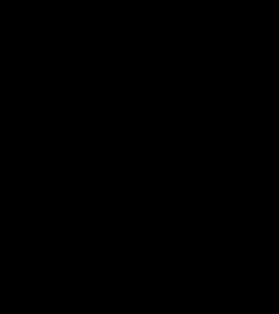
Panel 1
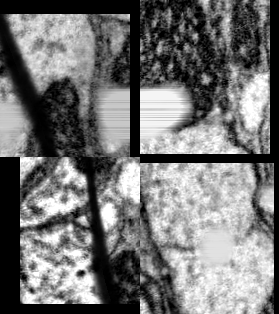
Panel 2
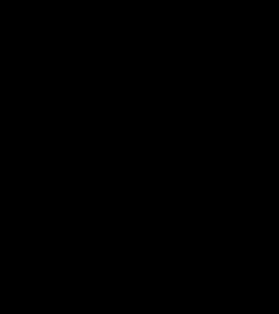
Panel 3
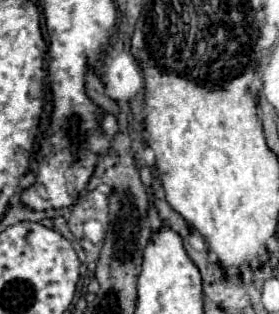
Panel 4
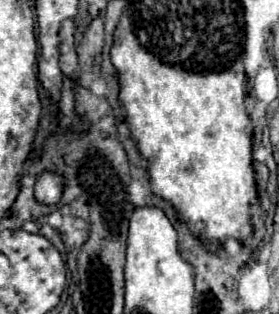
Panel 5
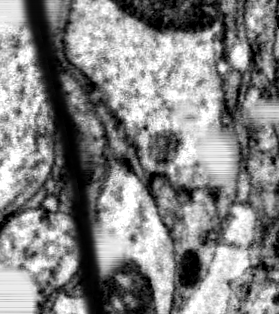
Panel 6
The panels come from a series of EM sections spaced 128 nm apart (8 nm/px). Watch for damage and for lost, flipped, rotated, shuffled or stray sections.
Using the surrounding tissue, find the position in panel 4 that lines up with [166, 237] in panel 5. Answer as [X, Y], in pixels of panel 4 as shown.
[177, 229]

